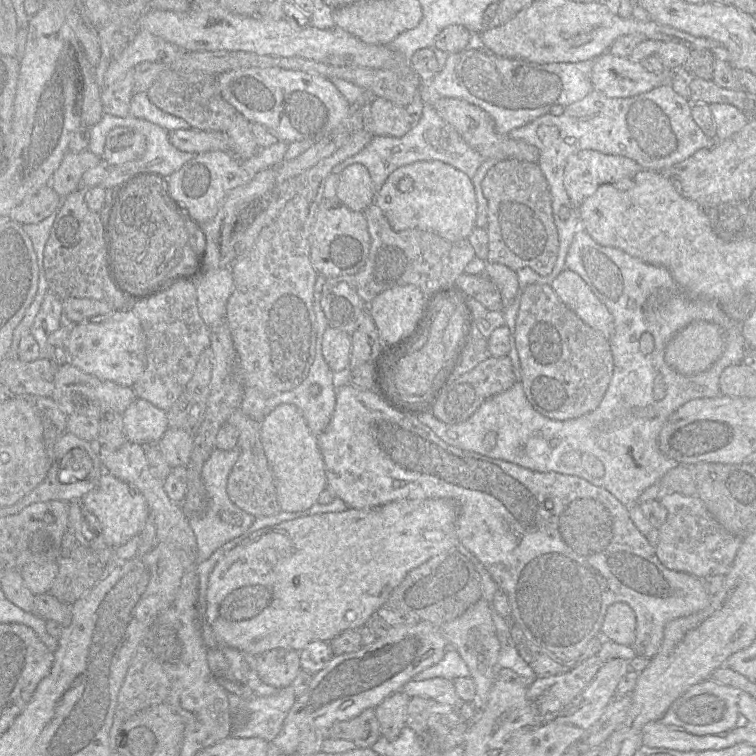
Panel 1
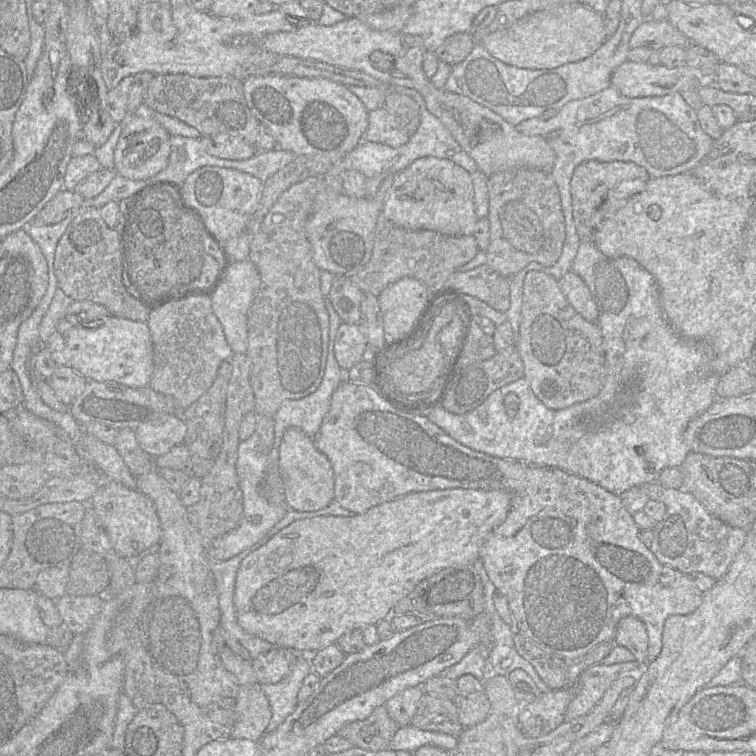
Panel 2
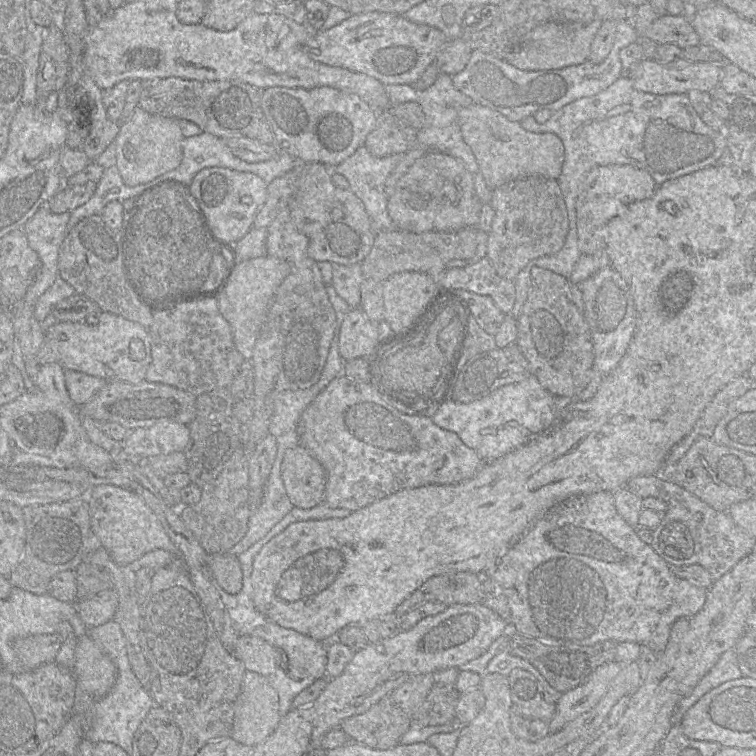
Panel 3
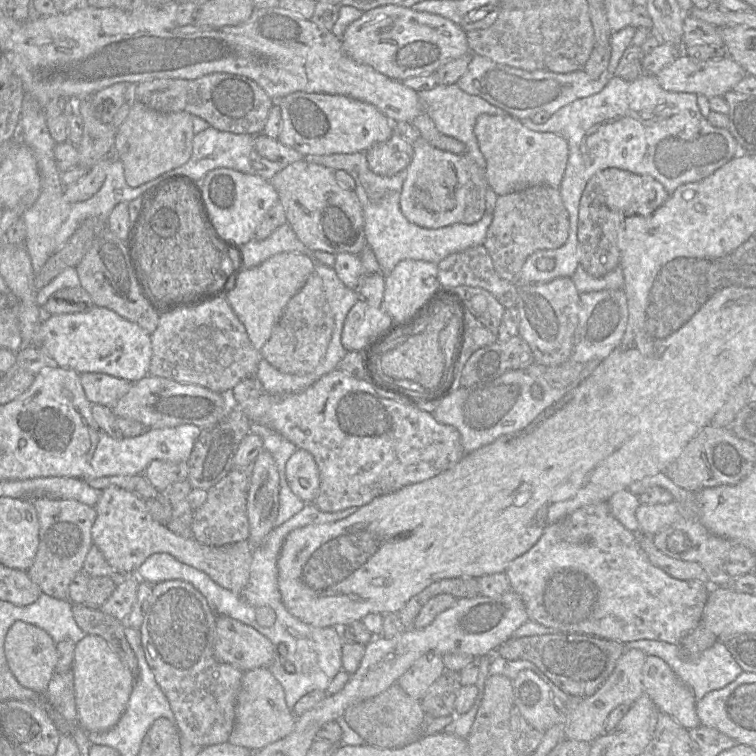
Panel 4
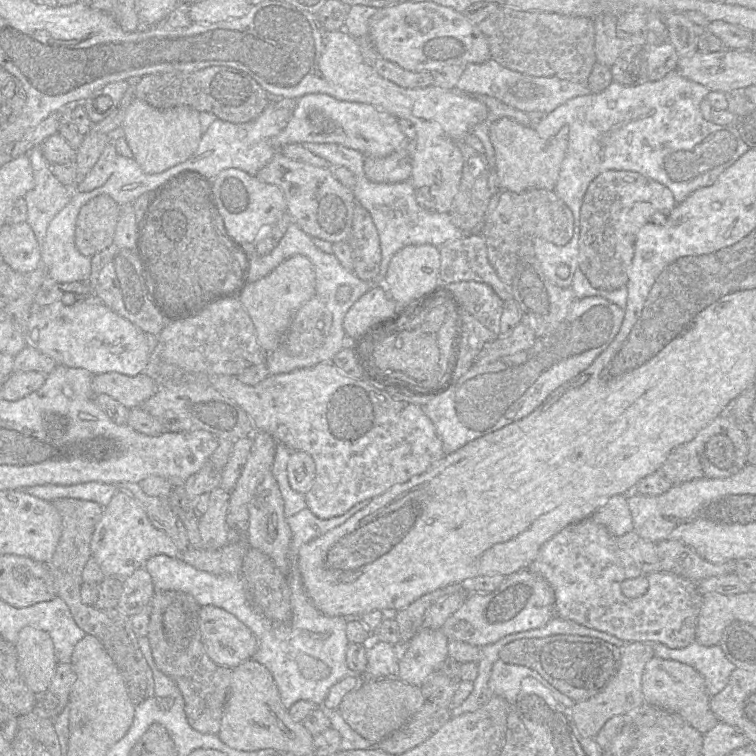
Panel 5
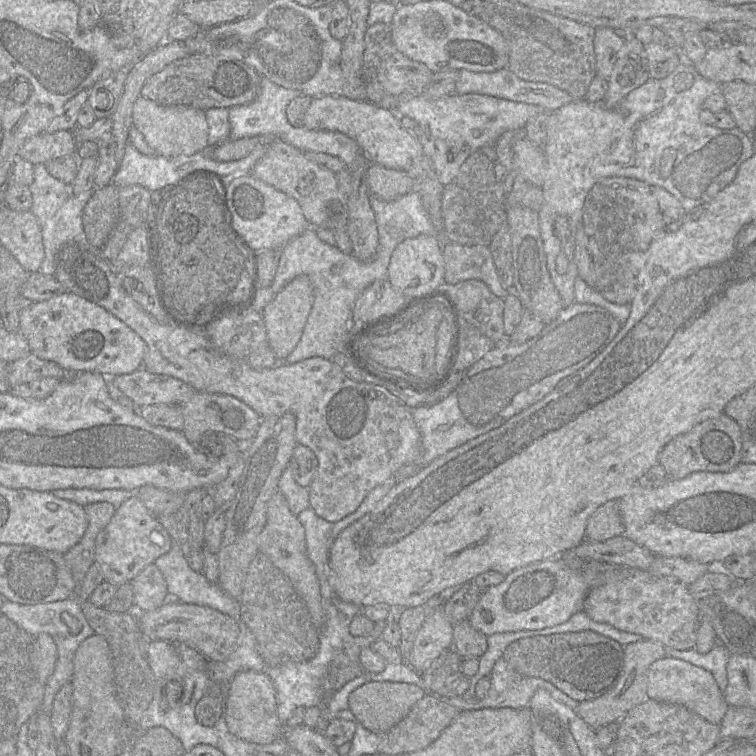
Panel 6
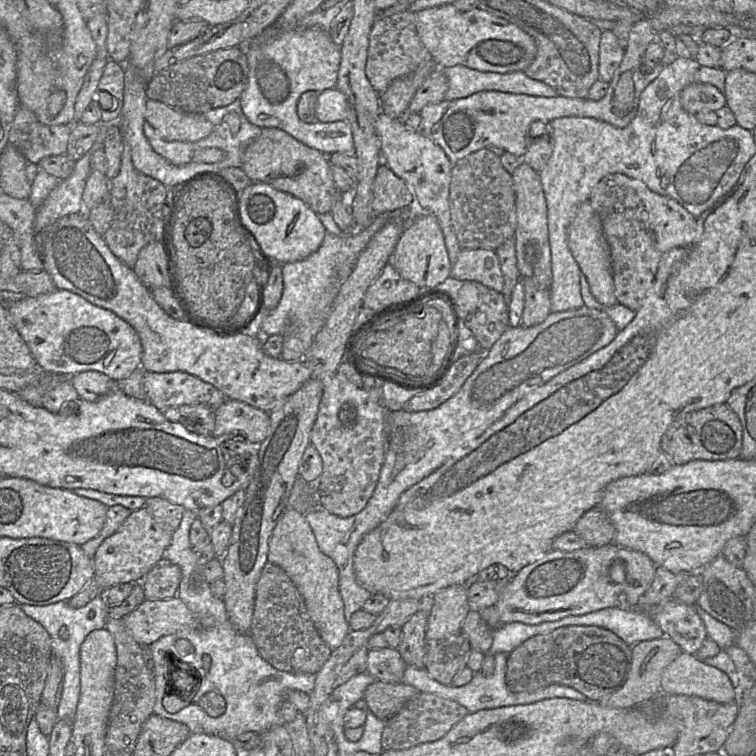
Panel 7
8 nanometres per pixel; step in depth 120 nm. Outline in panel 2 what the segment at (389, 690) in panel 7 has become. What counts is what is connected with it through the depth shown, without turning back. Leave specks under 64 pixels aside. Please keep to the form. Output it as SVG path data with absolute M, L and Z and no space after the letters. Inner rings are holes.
M381 705L364 720L345 724L336 734L350 741L354 747L383 751L389 750L389 744L400 727L389 716L385 705Z

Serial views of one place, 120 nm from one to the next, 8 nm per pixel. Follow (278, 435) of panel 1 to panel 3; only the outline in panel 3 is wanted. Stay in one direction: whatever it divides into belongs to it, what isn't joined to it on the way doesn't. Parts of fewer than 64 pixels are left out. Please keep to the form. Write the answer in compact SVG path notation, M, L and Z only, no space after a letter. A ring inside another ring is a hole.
M302 445L285 451L281 474L294 507L310 509L324 502L325 470Z

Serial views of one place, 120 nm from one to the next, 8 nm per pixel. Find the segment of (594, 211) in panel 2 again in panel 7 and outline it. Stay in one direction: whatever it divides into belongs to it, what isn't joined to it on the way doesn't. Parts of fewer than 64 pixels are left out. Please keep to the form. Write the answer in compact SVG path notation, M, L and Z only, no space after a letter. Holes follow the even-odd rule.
M621 173L603 177L588 201L601 220L609 246L618 303L636 312L653 285L662 255L696 240L697 219L676 200L659 195L642 181Z

